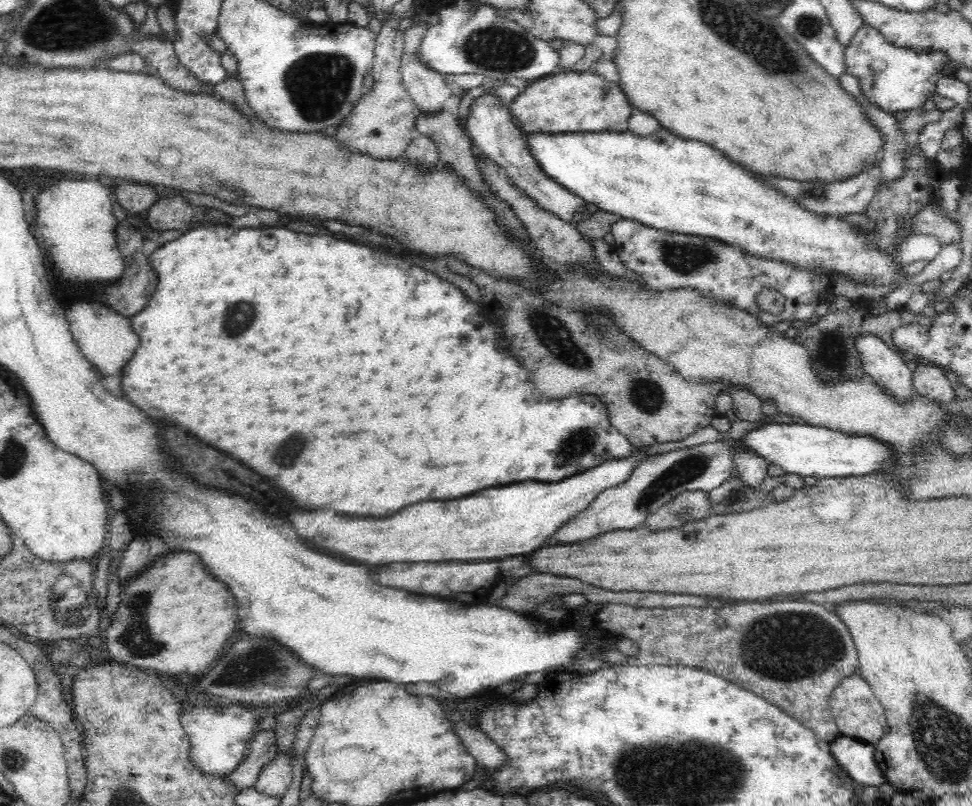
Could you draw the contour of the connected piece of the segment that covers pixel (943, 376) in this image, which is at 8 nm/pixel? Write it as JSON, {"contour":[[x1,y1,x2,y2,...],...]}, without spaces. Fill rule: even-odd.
{"contour":[[919,361,912,372,915,391,939,404,954,404,955,392,945,369]]}

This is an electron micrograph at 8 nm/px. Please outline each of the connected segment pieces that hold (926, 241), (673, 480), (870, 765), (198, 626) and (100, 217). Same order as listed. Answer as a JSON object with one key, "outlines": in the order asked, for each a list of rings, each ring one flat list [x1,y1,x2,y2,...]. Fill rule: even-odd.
{"outlines":[[[916,234,908,236,900,242,900,253,896,258,898,265,909,265,911,263,925,260,932,261,942,250,943,244,933,234]],[[718,441,652,455,649,459,641,460,639,467,625,483,600,493,586,510,555,532,551,543,560,545,582,542,610,530,636,528,665,502,686,490,703,490,709,493,718,488,732,476,732,459,733,454,728,449,728,441]],[[840,734,829,745,836,764,840,765,854,782,876,787,887,782,877,765,872,743]],[[172,551,152,561,134,580,121,588,118,610,111,622,105,624,103,634,110,659,141,671,153,669,164,674,201,675,210,669,236,628,234,596,226,592,224,584,206,576,206,566,195,552]],[[70,178,58,180,46,192,38,196,38,218,35,224,30,225,31,234,35,236,40,249,50,253,51,272,56,279,65,284,73,284,75,288,66,288,68,291,80,291,86,284,110,283,118,280,124,270,124,260,117,248,114,227,118,225,112,214,113,186,103,179]]]}

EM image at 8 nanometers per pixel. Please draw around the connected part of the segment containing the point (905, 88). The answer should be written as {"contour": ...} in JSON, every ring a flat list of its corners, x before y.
{"contour":[[864,23,845,46,845,72,859,80,863,94,882,111,910,111,922,107,937,92,936,82,944,77,946,68,946,59,938,56,939,51,894,46,877,28]]}

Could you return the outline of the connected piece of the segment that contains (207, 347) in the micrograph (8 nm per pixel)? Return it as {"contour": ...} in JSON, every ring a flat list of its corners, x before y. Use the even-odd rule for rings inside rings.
{"contour":[[199,224,190,230,182,233,178,240,172,240,163,244,152,256,150,256,150,264,152,268,158,272,158,288,152,296,152,300,148,302,148,306,138,312,138,316,132,318,132,328,134,332,140,336,140,348,136,350,134,358,128,362,128,366,124,368,124,378,122,378,122,390,126,392,126,396,132,400,132,404,136,404,138,408,142,408,146,414,154,416,154,418,162,418,164,414,176,422,180,428,192,432,194,436,198,436,202,442,210,444,216,450,226,452,228,456,240,460,242,464,246,464,250,470,254,470,256,474,260,474,266,482,270,482,272,486,276,486,278,490,282,490,284,494,288,494,292,498,292,502,304,510,328,510,332,508,338,514,350,514,350,516,390,516,392,512,422,502,422,500,430,500,434,488,436,488,436,500,452,500,452,498,462,498,462,496,470,496,484,490,484,488,500,487,516,483,522,483,526,480,536,480,536,482,553,483,568,478,582,470,588,470,602,464,611,459,626,459,633,450,634,446,621,432,610,424,610,416,607,414,607,408,595,395,572,395,563,397,562,399,554,399,554,397,538,398,538,390,534,388,534,384,528,382,526,372,522,372,522,366,518,364,518,360,512,356,510,350,498,350,498,330,500,326,496,324,488,324,488,318,480,312,480,306,476,302,470,302,464,294,460,294,460,290,456,286,452,286,450,282,446,282,444,278,440,278,434,272,426,272,418,266,412,266,410,262,404,262,400,258,394,258,386,252,376,252,368,246,360,246,360,244,352,244,346,240,338,240,332,236,308,236,302,232,292,232,288,228,268,228,268,230,254,230,254,228,244,228,244,230,236,230,232,226,222,226,222,224],[262,234,270,234,278,240,276,248,272,252,264,252,260,250,260,236]]}

